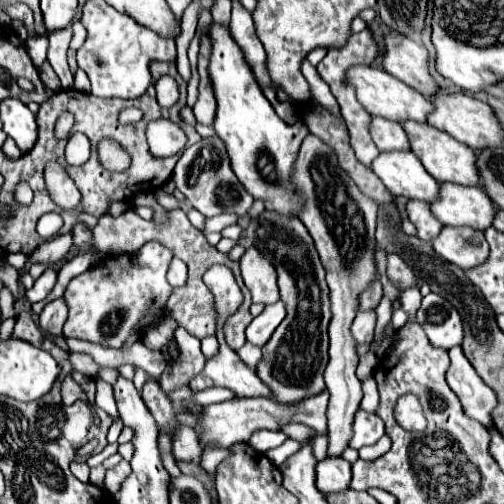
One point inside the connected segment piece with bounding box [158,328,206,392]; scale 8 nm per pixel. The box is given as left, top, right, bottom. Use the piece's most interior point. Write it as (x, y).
(191, 361)

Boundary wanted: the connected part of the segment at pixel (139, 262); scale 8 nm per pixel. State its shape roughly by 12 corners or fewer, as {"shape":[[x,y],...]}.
{"shape":[[146,242],[72,278],[64,336],[122,348],[164,314],[172,252]]}

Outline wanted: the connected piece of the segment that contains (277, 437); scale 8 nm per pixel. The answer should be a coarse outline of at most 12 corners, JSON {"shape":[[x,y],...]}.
{"shape":[[266,430],[254,432],[250,446],[258,452],[280,446],[288,436]]}

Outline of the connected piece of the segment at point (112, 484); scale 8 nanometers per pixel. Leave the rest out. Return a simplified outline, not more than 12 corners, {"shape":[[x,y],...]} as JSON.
{"shape":[[122,460],[106,472],[104,488],[116,494],[132,468]]}

